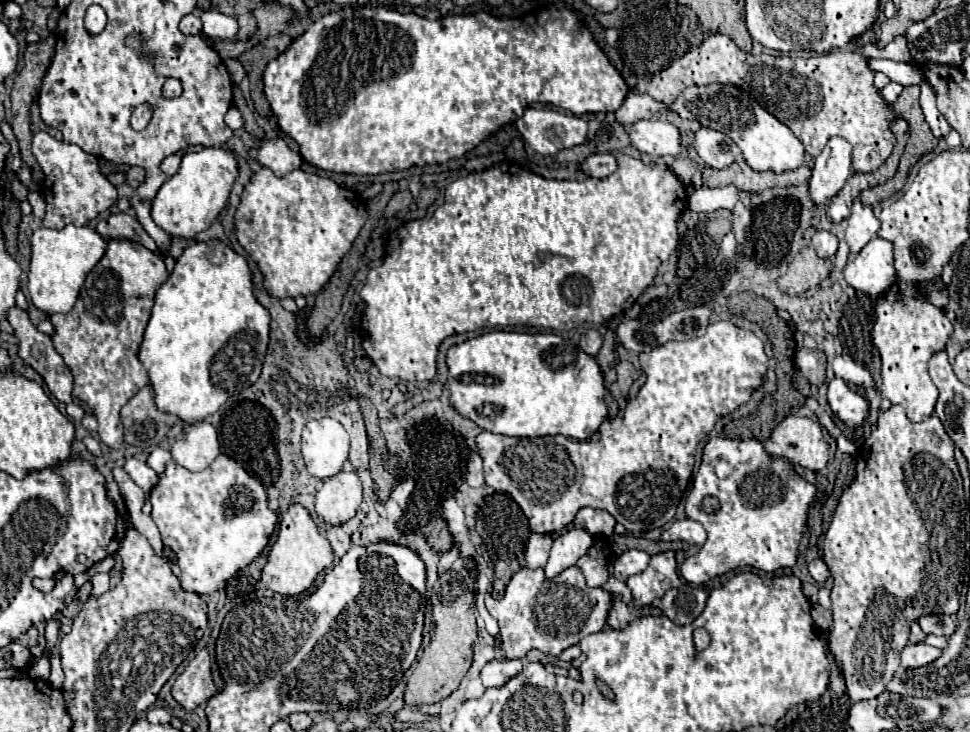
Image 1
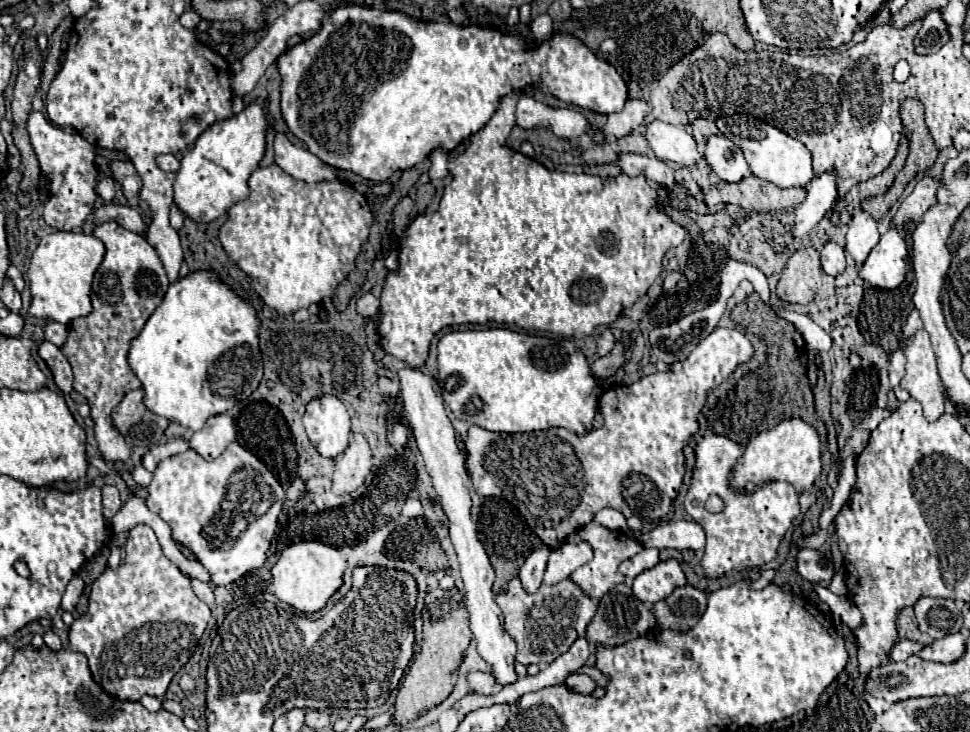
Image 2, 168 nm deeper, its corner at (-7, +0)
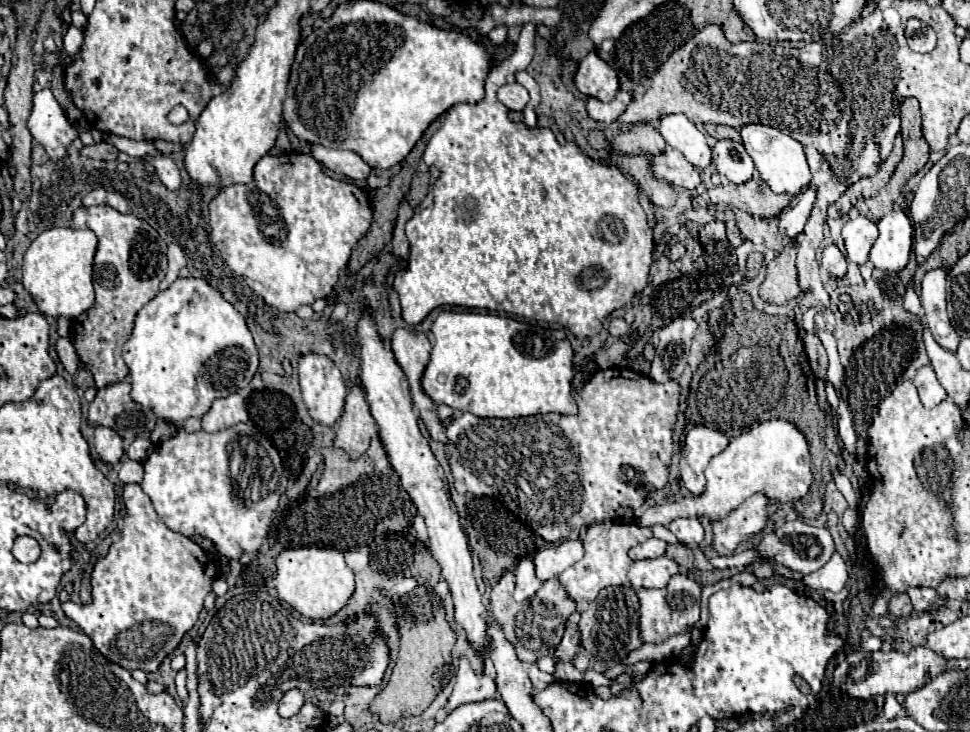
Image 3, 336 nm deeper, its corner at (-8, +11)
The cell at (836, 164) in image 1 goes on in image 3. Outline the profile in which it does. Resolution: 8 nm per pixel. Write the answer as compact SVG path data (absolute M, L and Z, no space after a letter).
M808 187L804 193L800 193L794 203L790 205L788 211L784 211L778 219L778 233L782 237L794 239L798 233L802 233L808 217L810 217L810 209L814 205L814 187Z

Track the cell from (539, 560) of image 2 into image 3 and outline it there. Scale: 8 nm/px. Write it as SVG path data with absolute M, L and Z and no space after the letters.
M522 559L518 569L514 571L514 575L516 575L516 591L514 591L516 601L524 601L524 599L532 597L542 587L542 583L534 575L532 559Z

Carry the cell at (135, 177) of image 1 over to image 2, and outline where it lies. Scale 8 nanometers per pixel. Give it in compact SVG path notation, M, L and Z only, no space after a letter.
M115 160L115 162L111 162L111 170L113 170L113 178L117 182L121 182L121 184L123 184L125 178L137 176L137 170L135 170L135 166L131 162L119 162L119 160Z

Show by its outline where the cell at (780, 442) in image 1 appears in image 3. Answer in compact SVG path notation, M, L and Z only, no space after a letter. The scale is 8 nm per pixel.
M772 419L732 439L722 453L710 459L706 467L706 489L700 495L680 497L670 503L652 505L636 517L636 523L640 527L650 527L656 523L668 525L676 517L706 517L710 521L720 521L730 511L738 509L754 493L762 493L770 501L786 505L804 497L810 483L812 473L806 437L796 429L794 423Z

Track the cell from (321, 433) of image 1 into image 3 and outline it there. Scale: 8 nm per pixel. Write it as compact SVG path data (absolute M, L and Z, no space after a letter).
M320 353L298 357L298 377L304 403L318 423L334 425L342 415L346 385L334 361Z

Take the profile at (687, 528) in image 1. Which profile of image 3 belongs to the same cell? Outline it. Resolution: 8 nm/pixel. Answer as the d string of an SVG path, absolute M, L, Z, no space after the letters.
M674 519L668 529L686 545L704 541L704 529L698 519Z

